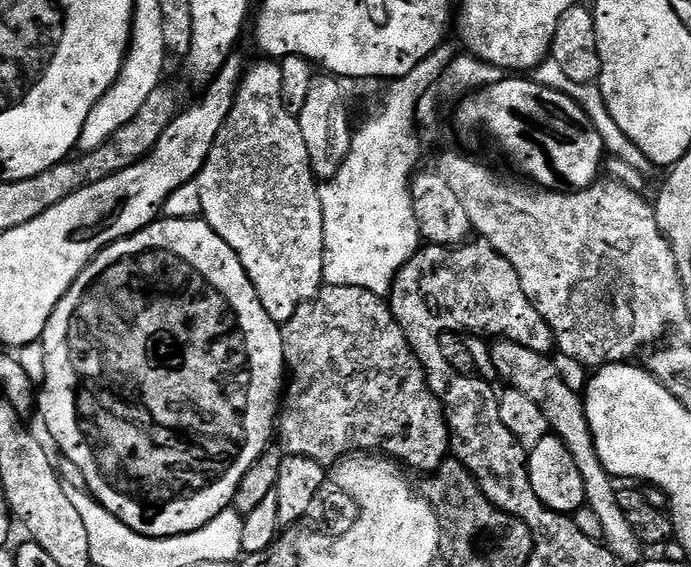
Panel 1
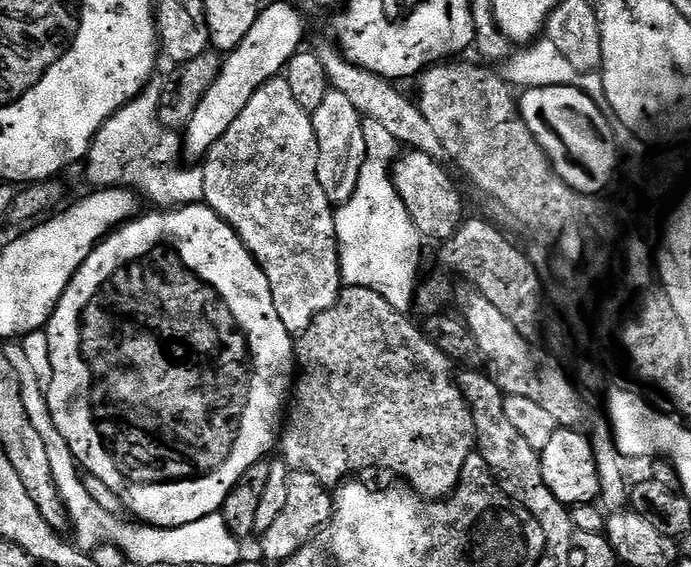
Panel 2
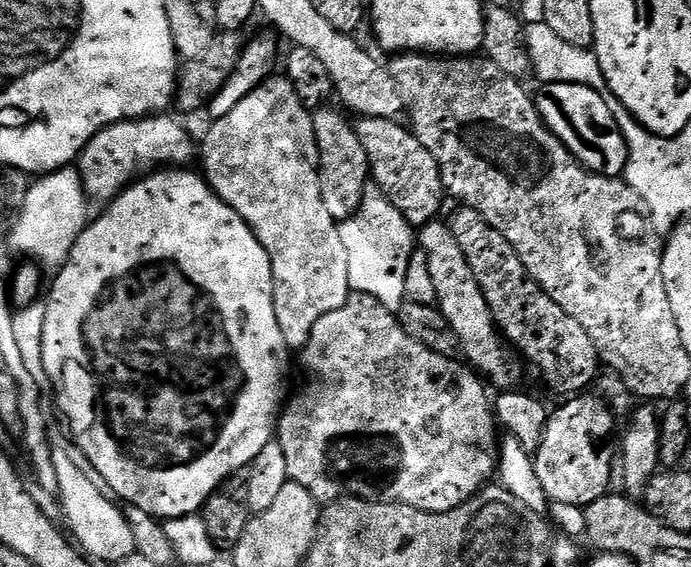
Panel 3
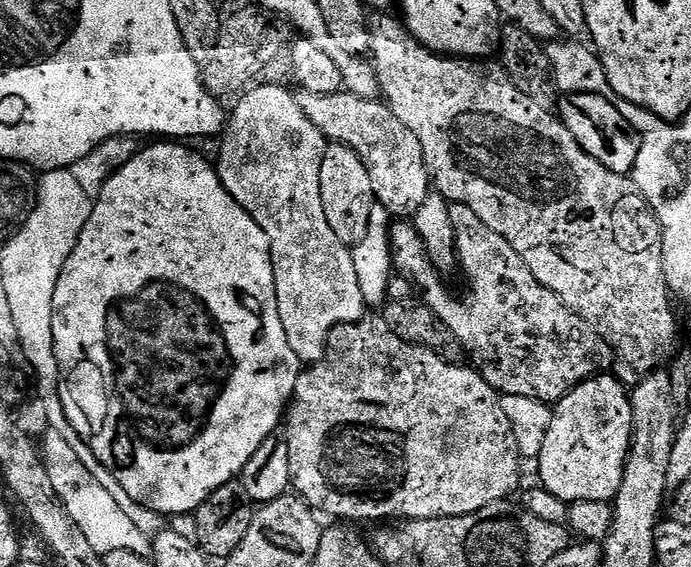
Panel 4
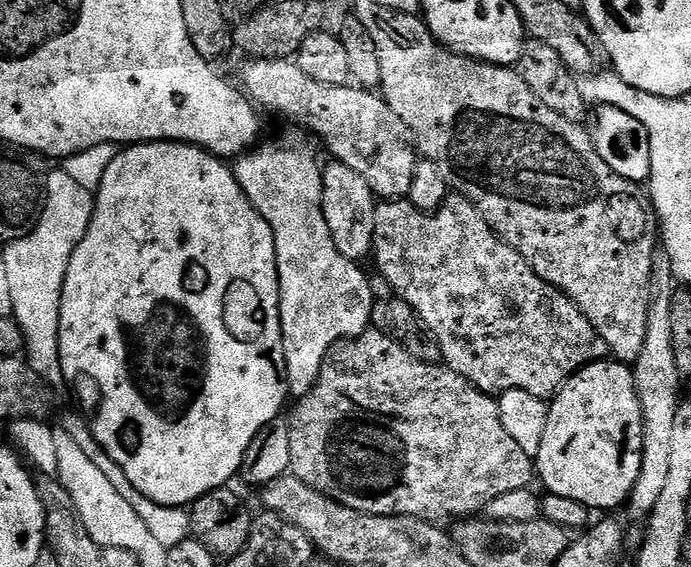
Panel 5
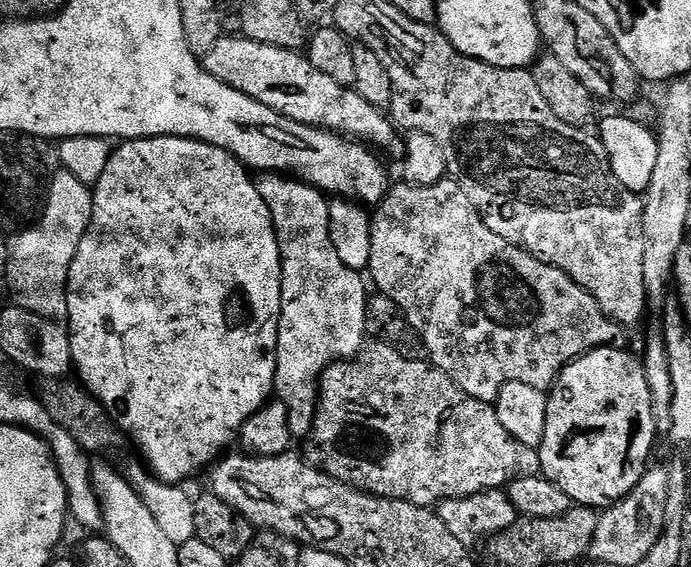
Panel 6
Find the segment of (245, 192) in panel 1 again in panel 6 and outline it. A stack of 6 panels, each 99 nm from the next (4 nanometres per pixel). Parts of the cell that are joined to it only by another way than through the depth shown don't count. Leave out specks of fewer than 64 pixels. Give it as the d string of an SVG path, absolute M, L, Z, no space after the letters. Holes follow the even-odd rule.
M288 174L261 175L258 187L262 194L262 202L266 202L270 210L282 262L282 302L278 322L274 392L286 406L293 437L307 438L312 432L312 423L316 420L320 375L337 360L350 360L357 356L366 343L366 306L370 288L361 273L350 270L350 266L345 266L342 258L338 258L334 242L330 242L330 200L325 193L313 184L306 184Z

